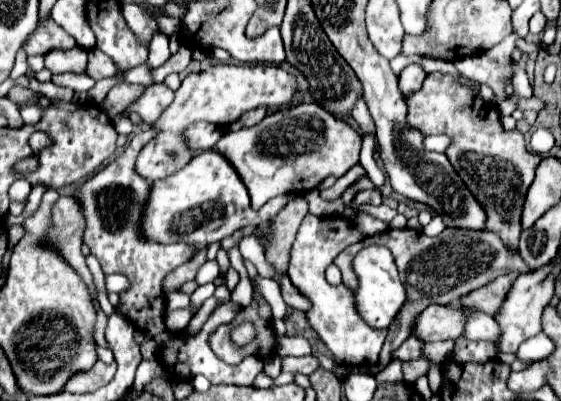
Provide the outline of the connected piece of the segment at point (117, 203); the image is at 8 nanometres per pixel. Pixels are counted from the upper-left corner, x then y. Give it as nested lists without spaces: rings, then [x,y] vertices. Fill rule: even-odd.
[[[152,130],[136,134],[104,170],[100,170],[74,194],[74,198],[80,200],[80,206],[84,208],[86,216],[84,244],[98,258],[106,274],[122,274],[130,282],[130,288],[120,294],[120,304],[116,306],[116,310],[124,318],[128,318],[138,330],[156,338],[158,334],[166,332],[164,324],[166,296],[162,282],[178,266],[190,262],[194,246],[184,242],[178,244],[148,242],[142,234],[142,216],[150,198],[152,182],[136,172],[136,158],[150,138]]]

